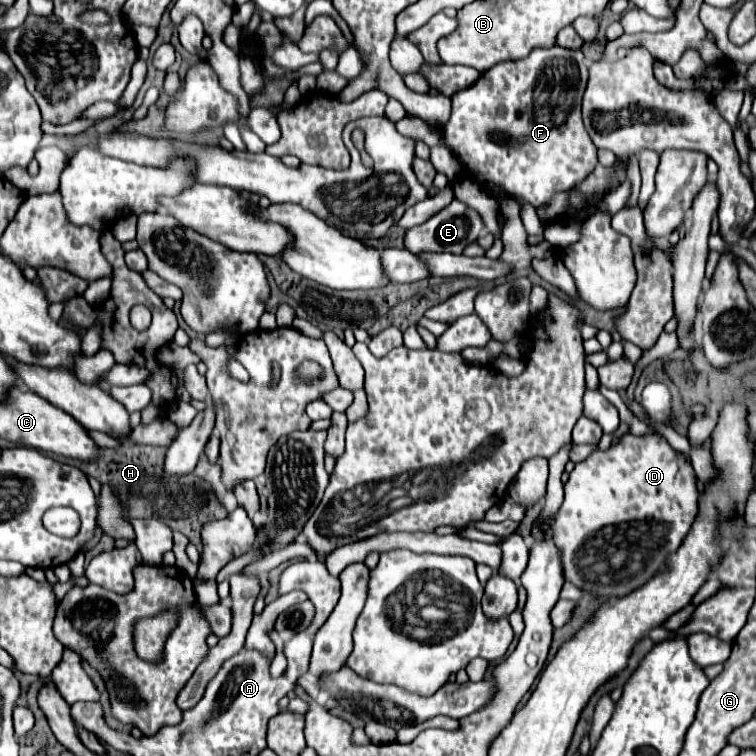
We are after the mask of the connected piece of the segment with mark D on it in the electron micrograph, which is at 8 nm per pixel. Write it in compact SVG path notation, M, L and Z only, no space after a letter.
M628 433L608 451L594 451L590 457L576 463L570 479L564 483L564 503L552 527L562 551L564 577L586 593L600 597L624 595L624 591L640 587L648 575L658 571L666 555L680 547L698 515L698 497L700 491L692 467L662 437L636 437Z

